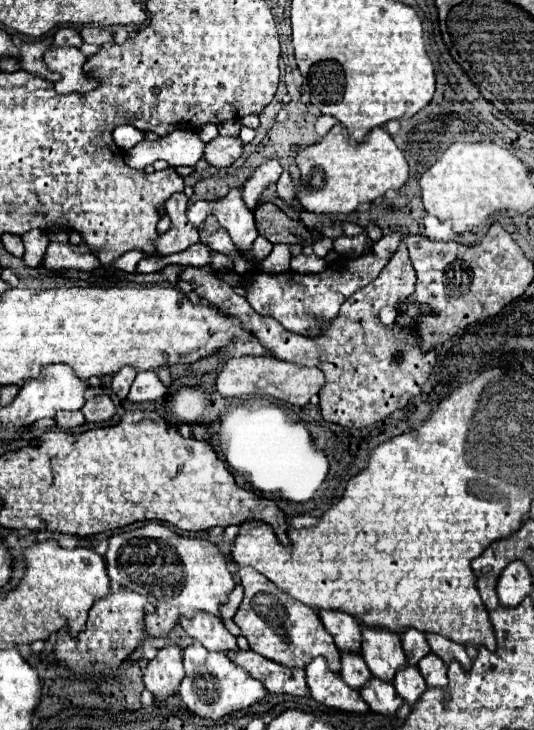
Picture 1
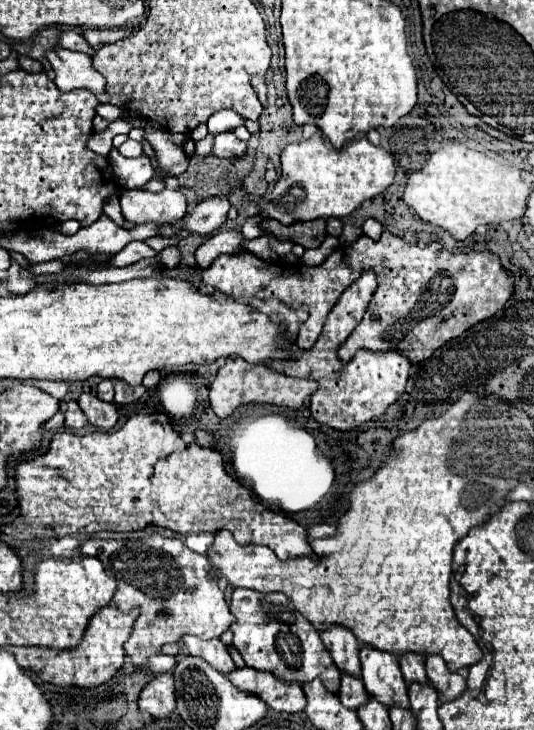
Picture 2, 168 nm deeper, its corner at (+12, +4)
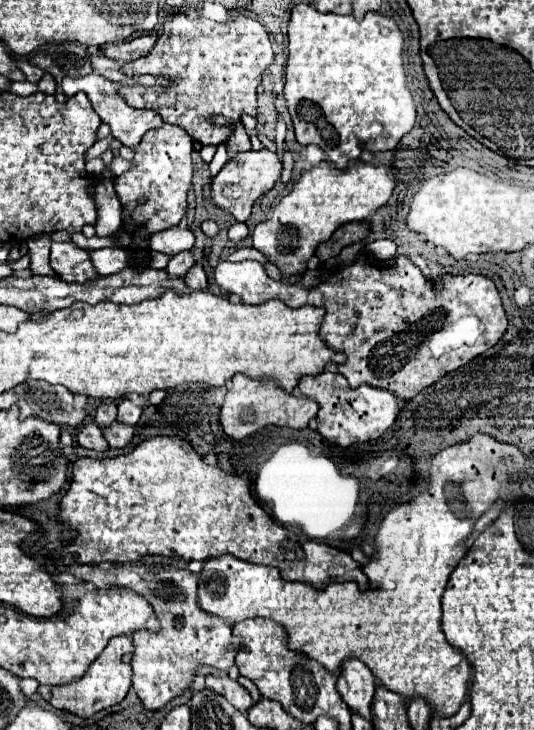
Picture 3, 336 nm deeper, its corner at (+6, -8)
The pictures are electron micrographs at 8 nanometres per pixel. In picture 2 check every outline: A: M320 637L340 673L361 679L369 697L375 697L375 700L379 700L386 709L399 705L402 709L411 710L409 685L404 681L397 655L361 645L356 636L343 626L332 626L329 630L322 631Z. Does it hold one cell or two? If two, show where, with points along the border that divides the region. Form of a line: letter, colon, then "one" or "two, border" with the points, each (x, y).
A: two, border (361, 645), (358, 655), (361, 678)

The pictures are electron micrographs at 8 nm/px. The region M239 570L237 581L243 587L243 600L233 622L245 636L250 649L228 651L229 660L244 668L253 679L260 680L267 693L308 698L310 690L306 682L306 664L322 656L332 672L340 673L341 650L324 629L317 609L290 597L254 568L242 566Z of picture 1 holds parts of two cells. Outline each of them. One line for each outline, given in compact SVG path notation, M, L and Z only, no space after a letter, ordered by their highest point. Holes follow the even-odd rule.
M242 566L239 570L237 581L243 587L243 600L233 622L245 636L250 649L274 662L301 669L305 669L312 659L322 656L332 672L340 673L341 650L324 629L317 609L290 597L254 568Z
M236 649L228 651L227 655L232 663L244 668L253 679L260 680L267 693L289 694L293 697L305 698L310 696L305 669L288 667L274 662L274 660L257 654L252 649Z

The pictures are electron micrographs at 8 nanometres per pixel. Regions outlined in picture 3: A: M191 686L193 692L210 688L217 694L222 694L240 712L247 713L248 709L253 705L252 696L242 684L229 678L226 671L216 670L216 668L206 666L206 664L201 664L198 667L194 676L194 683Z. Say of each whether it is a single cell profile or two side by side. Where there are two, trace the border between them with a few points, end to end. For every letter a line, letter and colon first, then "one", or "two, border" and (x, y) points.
A: two, border (226, 674), (215, 675), (209, 673), (204, 681), (206, 687)

